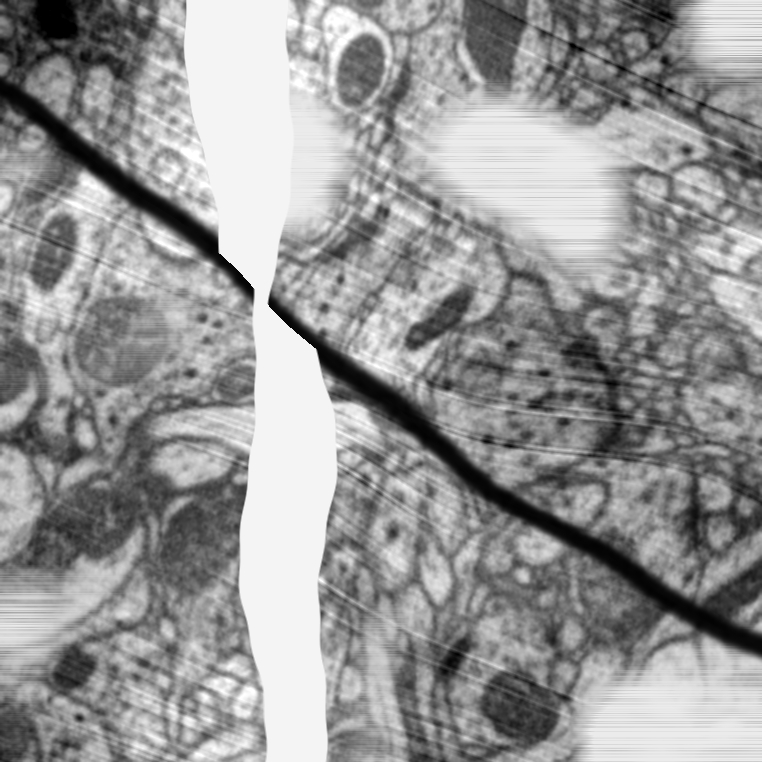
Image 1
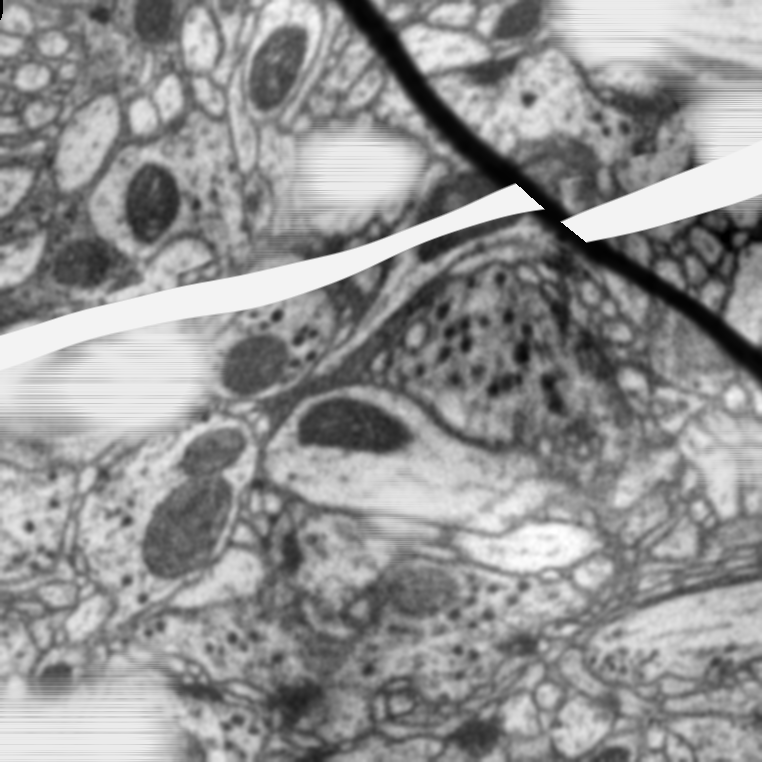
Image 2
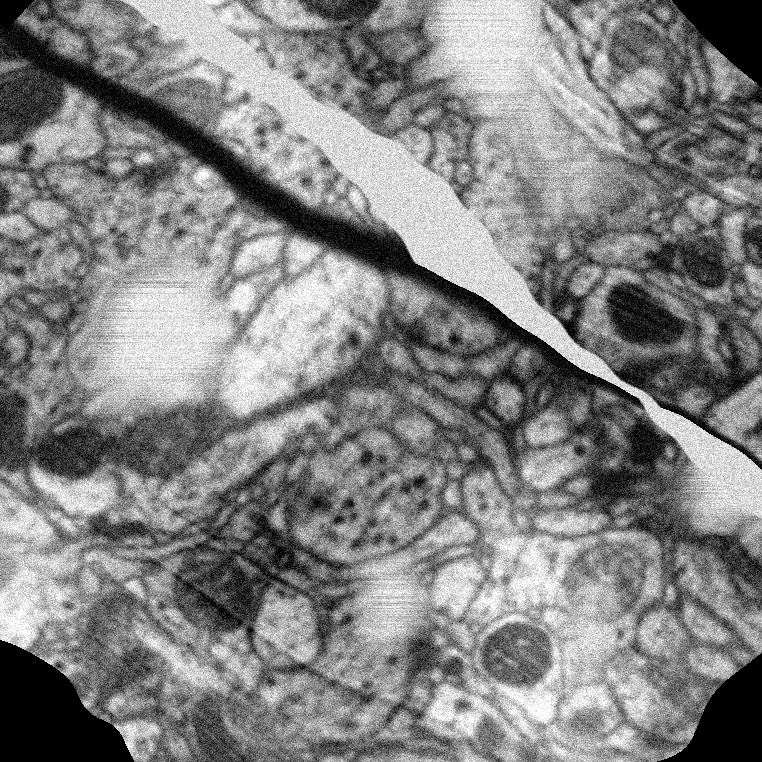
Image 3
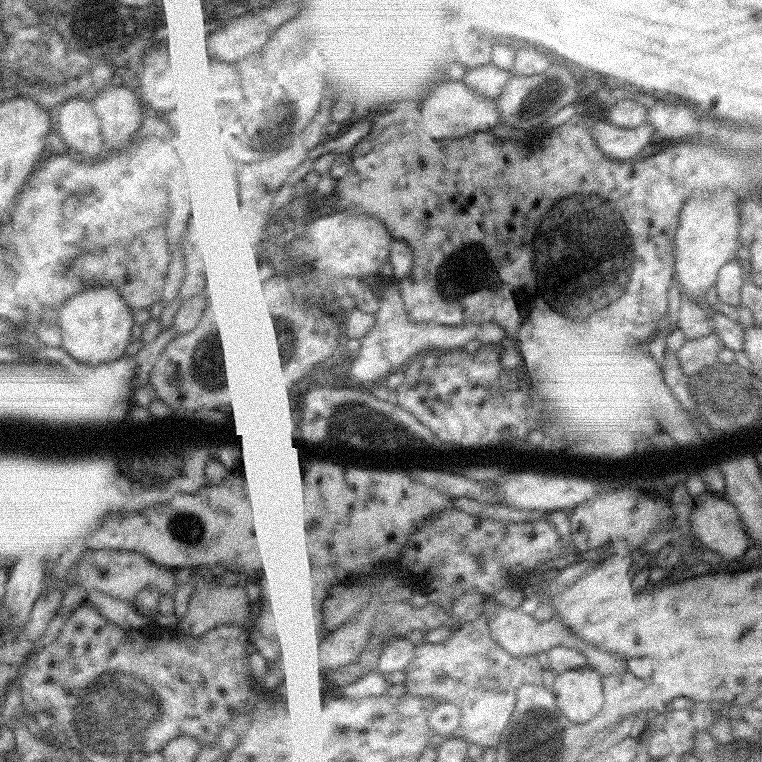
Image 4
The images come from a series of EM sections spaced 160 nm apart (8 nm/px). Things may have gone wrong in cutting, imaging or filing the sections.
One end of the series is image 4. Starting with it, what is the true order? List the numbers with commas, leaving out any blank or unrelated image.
4, 2, 3, 1

